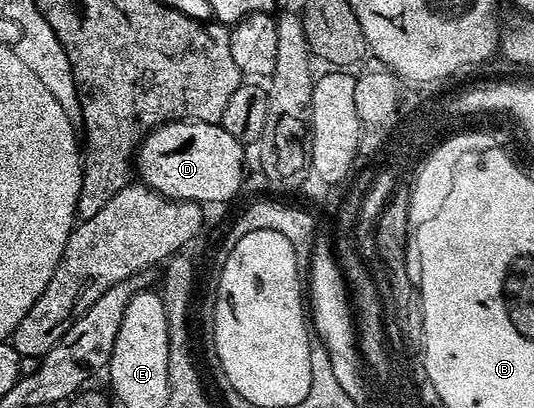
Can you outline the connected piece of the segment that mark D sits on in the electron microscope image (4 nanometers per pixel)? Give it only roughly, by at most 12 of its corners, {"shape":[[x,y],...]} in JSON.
{"shape":[[217,123],[155,127],[136,175],[169,199],[222,203],[243,144]]}

